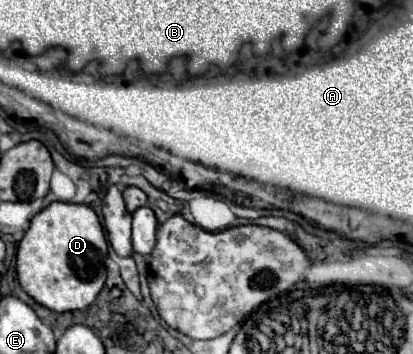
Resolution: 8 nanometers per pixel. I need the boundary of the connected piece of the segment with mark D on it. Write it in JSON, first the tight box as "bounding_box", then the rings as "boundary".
{"bounding_box":[16,203,108,313],"boundary":[[[50,203],[32,219],[30,229],[26,231],[26,235],[22,237],[18,245],[16,273],[18,273],[20,287],[42,307],[48,307],[56,313],[76,311],[76,309],[86,309],[88,305],[92,305],[96,295],[104,287],[106,255],[108,255],[108,243],[104,237],[104,229],[92,207],[76,205],[76,203]]]}

